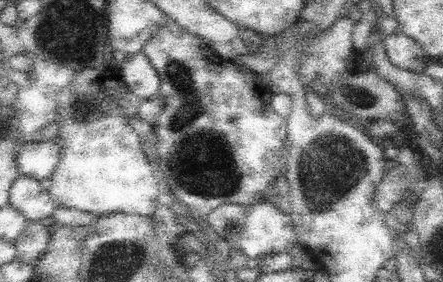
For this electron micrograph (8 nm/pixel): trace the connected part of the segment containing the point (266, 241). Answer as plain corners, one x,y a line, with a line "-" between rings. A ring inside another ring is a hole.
262,200
245,206
247,213
239,241
240,252
247,259
261,259
260,254
287,252
294,246
294,229
290,215
282,213
272,202

